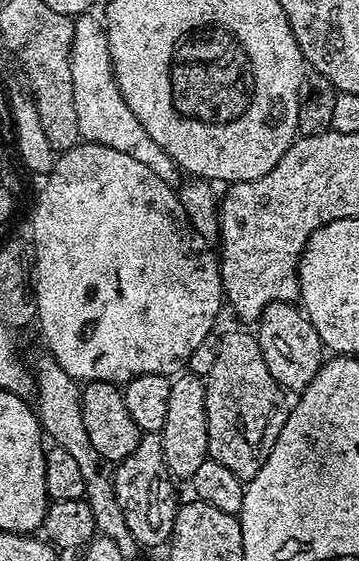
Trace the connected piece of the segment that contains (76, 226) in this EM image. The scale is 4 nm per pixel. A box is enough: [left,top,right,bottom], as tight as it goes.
[32,142,224,386]

